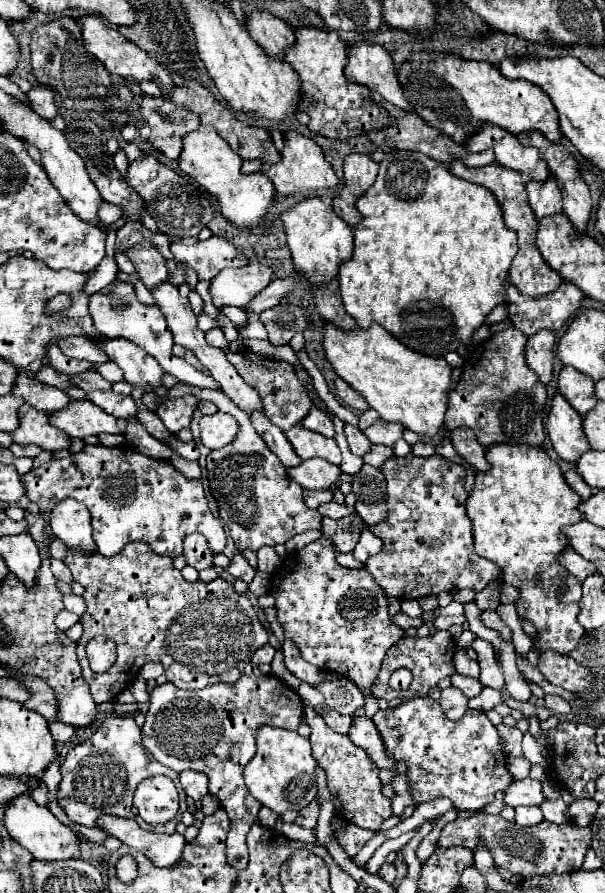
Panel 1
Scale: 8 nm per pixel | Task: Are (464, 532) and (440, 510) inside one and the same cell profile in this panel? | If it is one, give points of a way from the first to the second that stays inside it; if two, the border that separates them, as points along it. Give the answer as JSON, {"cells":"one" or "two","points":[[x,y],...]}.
{"cells":"one","points":[[457,515]]}

